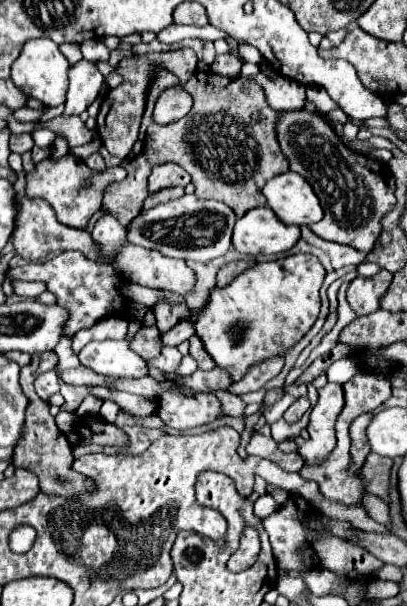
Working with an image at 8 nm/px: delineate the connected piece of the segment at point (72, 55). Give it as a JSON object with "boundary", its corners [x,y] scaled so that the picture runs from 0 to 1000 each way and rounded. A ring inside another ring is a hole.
{"boundary":[[[162,71],[162,74],[147,74],[147,84],[157,87],[157,94],[167,97],[172,107],[187,107],[187,104],[201,97],[197,74],[172,74],[172,71]]]}

